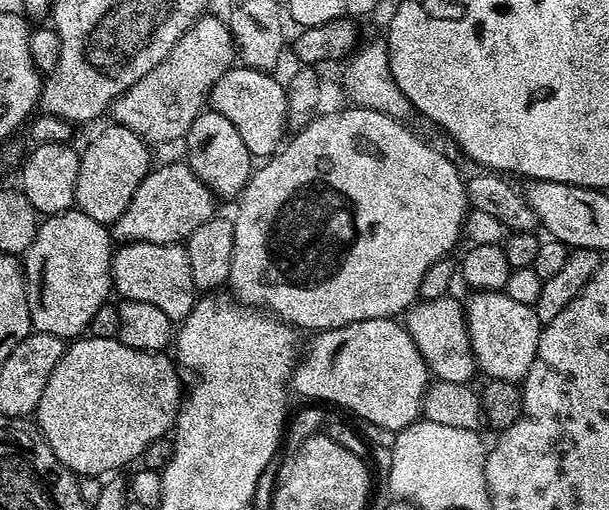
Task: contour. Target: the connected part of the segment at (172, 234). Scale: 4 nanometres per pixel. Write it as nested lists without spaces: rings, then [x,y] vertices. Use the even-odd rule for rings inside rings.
[[[185,161],[163,162],[140,180],[136,196],[128,200],[128,208],[116,220],[112,234],[119,243],[182,244],[210,218],[215,217],[216,195],[199,180]]]

